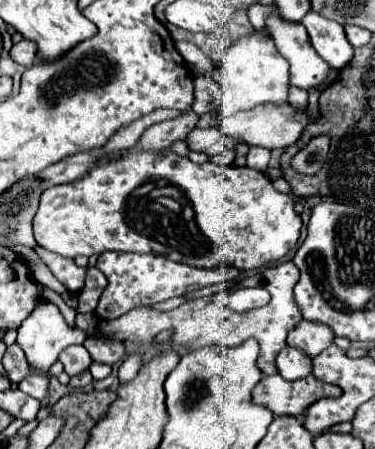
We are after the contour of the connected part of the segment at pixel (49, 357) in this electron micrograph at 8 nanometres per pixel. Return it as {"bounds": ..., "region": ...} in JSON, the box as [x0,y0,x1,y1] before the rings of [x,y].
{"bounds":[18,299,88,373],"region":[[[46,299],[38,301],[38,305],[34,307],[34,313],[30,313],[30,317],[26,317],[26,321],[22,321],[22,325],[18,329],[18,345],[24,349],[28,363],[36,371],[44,371],[44,373],[48,373],[50,365],[58,359],[62,349],[66,349],[68,345],[74,345],[74,343],[84,343],[86,337],[88,337],[86,331],[76,333],[72,327],[68,327],[60,309]]]}

